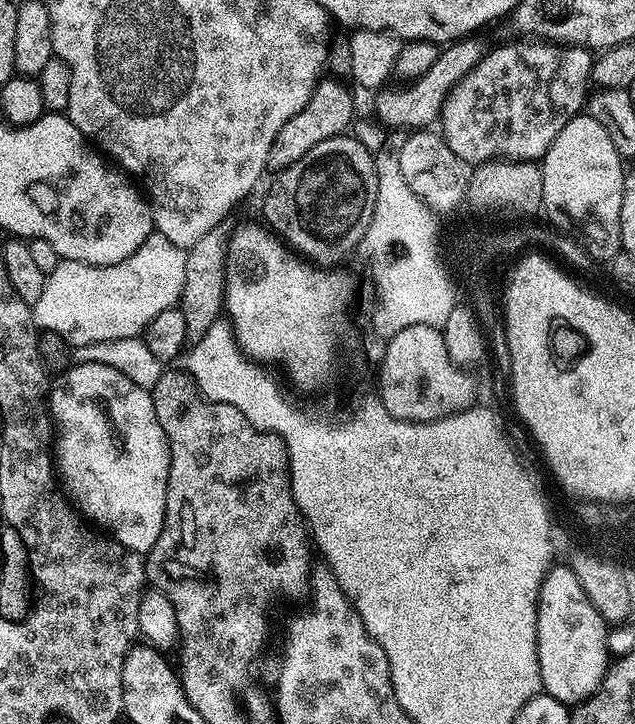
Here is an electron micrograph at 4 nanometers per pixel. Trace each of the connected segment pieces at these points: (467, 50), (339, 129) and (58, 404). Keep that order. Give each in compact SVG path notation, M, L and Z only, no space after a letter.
M465 38L459 42L449 43L441 51L438 62L434 62L434 66L426 70L426 74L400 86L404 88L388 86L377 91L375 119L388 130L424 130L435 125L439 121L440 111L449 92L486 55L483 42L476 39L480 38Z
M321 79L317 84L314 94L310 94L310 102L282 130L278 130L278 138L270 146L268 155L268 168L279 170L288 168L298 158L310 154L318 142L326 142L326 138L343 136L349 131L348 123L352 120L352 92L340 80Z
M73 363L72 367L59 377L59 380L60 385L57 388L55 385L50 392L50 415L58 425L58 435L54 440L54 456L58 461L58 472L62 477L63 487L66 489L67 495L74 501L75 507L93 525L99 526L105 533L110 534L113 540L118 541L122 546L126 546L132 552L146 554L152 549L154 542L158 542L158 534L162 534L164 515L166 514L166 490L168 489L168 479L170 478L168 439L158 422L158 414L154 414L154 402L152 401L151 391L138 386L138 382L126 378L126 374L101 364Z

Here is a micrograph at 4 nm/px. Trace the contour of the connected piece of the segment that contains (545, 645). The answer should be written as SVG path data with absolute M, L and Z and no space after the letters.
M566 567L549 570L540 587L540 602L536 606L536 645L541 689L558 702L569 706L591 698L602 686L604 675L610 667L609 631L609 621L604 620L602 614L598 614L598 610L586 598L586 590L582 590L582 582L578 582L575 573Z

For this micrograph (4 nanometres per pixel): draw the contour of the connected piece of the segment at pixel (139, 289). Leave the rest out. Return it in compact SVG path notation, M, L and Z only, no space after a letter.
M154 230L148 235L146 242L142 242L142 246L138 246L138 250L130 254L130 258L122 258L122 262L83 264L77 260L61 259L60 264L47 273L38 302L31 305L32 318L37 329L62 334L62 338L66 338L68 344L77 348L94 342L110 342L118 338L140 336L154 322L154 318L162 314L162 310L179 305L186 282L187 257L185 249L174 246L170 238Z

